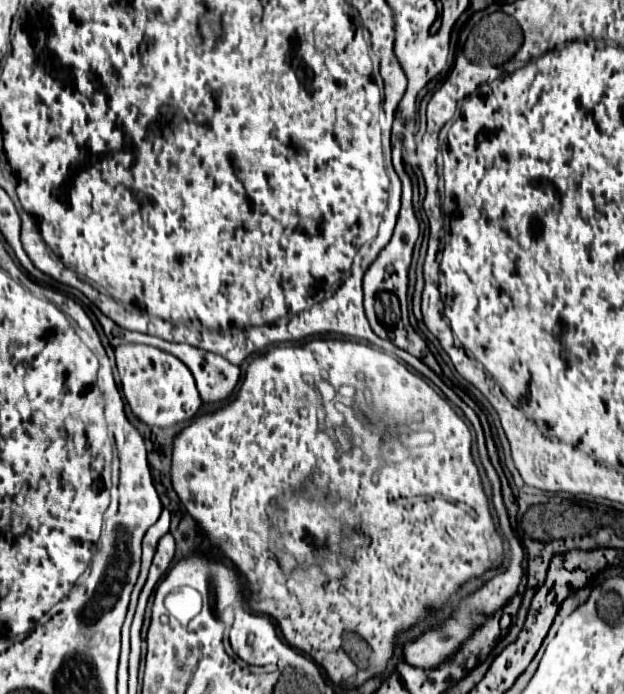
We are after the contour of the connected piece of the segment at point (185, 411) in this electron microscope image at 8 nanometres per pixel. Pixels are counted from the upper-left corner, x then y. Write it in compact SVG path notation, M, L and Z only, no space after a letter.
M122 343L116 347L116 365L130 409L140 421L148 425L168 427L180 421L188 421L202 405L190 369L170 353L164 353L150 345Z

